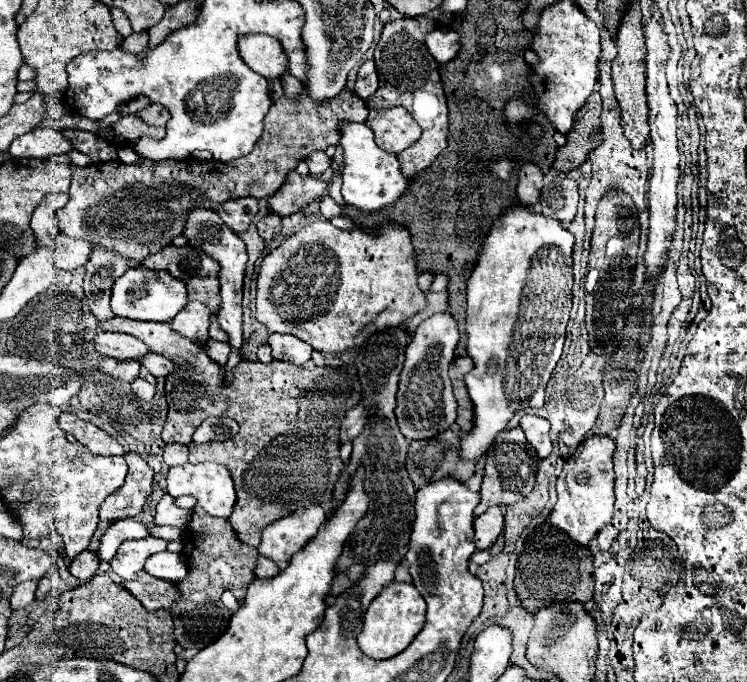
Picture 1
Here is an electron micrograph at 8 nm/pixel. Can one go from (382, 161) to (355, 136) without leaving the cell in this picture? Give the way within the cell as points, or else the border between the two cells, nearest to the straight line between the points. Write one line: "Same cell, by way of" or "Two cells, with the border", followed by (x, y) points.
Same cell, by way of (368, 150)

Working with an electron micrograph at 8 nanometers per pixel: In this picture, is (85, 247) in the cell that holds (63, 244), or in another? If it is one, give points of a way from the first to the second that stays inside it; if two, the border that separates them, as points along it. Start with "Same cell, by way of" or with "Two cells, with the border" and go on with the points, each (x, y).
Same cell, by way of (74, 247)

